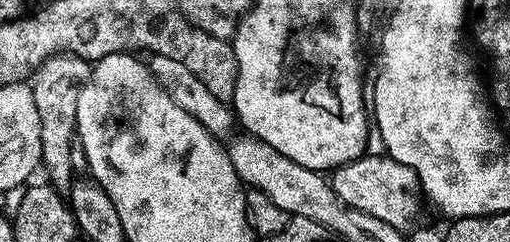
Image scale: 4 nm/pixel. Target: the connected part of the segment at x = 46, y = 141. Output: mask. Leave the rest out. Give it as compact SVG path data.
M66 52L44 58L29 79L33 104L37 104L37 116L41 120L41 170L47 173L46 181L60 192L70 191L76 177L71 145L74 147L77 142L77 96L88 73L88 63L76 54Z

